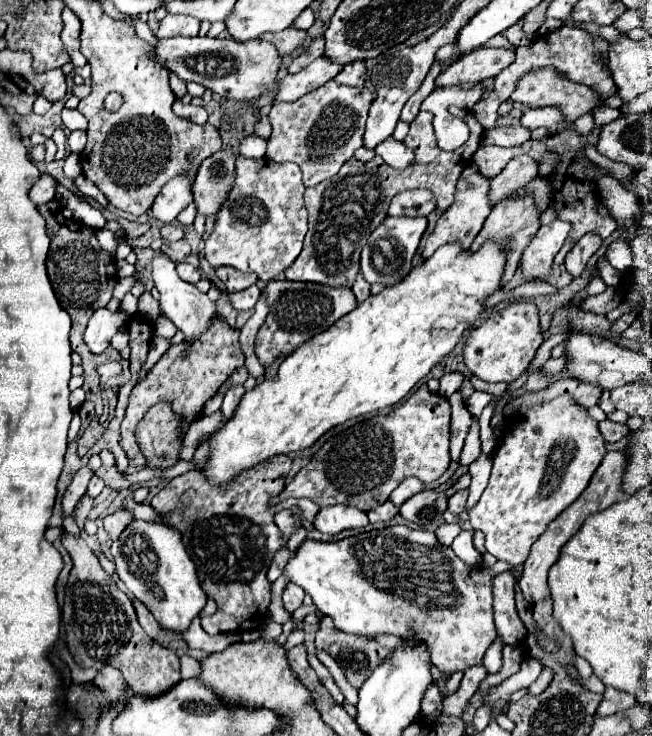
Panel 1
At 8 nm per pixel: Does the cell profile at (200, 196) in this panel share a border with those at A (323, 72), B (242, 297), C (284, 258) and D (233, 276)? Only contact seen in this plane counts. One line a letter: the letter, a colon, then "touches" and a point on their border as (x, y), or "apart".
A: apart
B: apart
C: touches (230, 185)
D: apart

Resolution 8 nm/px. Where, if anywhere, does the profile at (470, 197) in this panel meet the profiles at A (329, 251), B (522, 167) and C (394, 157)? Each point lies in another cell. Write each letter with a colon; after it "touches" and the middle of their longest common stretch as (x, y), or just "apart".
A: touches (456, 186)
B: touches (488, 195)
C: apart

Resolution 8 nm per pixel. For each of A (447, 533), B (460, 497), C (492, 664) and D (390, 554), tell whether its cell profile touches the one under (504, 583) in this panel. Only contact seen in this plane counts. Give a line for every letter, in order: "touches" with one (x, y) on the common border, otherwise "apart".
A: apart
B: apart
C: touches (500, 640)
D: touches (492, 607)

